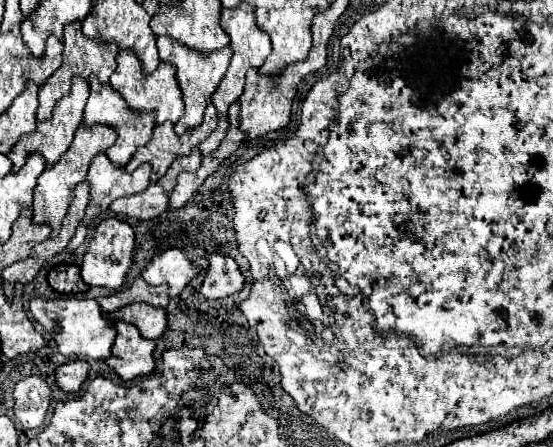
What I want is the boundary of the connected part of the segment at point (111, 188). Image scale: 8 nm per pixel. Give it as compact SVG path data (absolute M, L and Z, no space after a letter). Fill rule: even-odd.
M98 154L98 156L92 160L90 170L88 170L88 176L86 176L86 178L90 180L90 204L88 204L88 212L86 212L84 220L80 222L80 226L76 228L76 234L74 234L72 240L68 242L68 248L74 250L74 248L78 248L78 246L84 242L86 232L88 232L88 224L90 224L96 216L104 214L104 212L108 210L108 206L110 206L116 198L124 198L124 196L132 196L132 194L142 192L142 190L150 184L150 172L152 172L152 166L142 164L142 166L138 166L134 172L128 174L128 172L124 170L124 166L116 166L116 164L110 162L110 158L108 158L106 154Z

